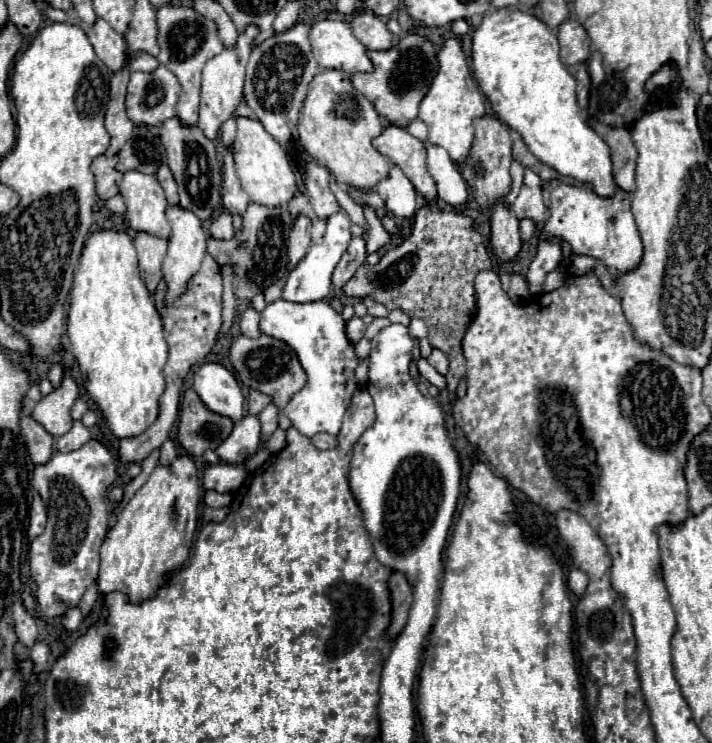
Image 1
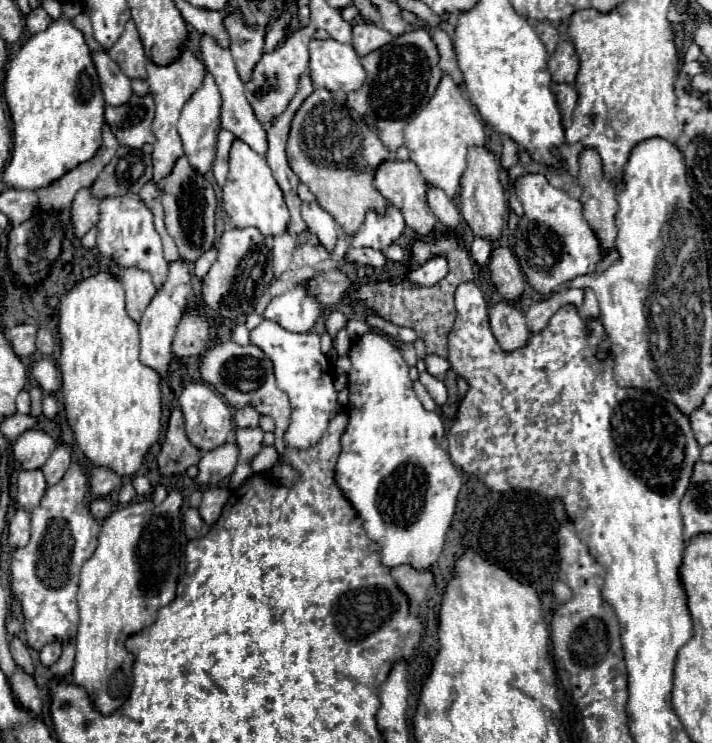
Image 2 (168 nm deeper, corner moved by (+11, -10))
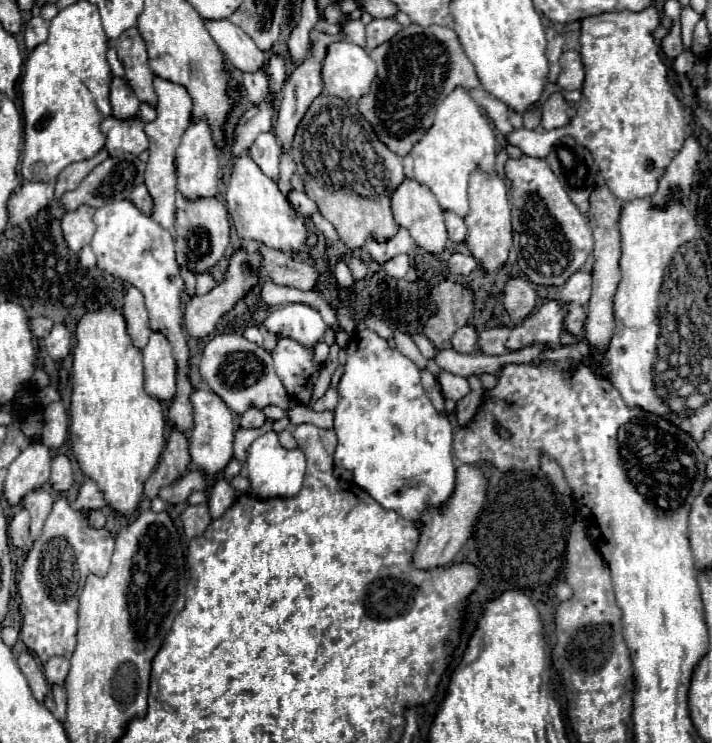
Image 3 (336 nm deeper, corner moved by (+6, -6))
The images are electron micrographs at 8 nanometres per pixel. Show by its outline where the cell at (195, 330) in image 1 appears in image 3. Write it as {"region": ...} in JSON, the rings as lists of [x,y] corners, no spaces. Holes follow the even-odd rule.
{"region":[[[86,480],[78,492],[78,498],[72,502],[72,508],[76,510],[100,510],[106,506],[106,500],[102,496],[102,490],[94,484],[94,480]]]}

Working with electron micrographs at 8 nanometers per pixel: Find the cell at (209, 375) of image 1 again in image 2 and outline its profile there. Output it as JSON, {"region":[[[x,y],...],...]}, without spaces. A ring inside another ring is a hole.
{"region":[[[203,382],[187,384],[183,394],[179,396],[179,406],[181,406],[183,418],[185,418],[187,438],[199,452],[215,450],[215,448],[227,444],[229,442],[229,434],[233,438],[233,416],[231,416],[231,410],[229,410],[227,402],[211,386],[203,384]]]}

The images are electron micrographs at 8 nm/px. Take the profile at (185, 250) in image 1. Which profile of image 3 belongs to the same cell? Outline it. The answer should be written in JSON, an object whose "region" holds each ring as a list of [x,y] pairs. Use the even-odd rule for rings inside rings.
{"region":[[[152,330],[150,340],[142,350],[142,354],[144,354],[144,376],[146,376],[144,390],[156,396],[158,400],[170,400],[176,394],[176,374],[178,374],[178,364],[174,360],[174,350],[170,348],[170,340],[166,340],[162,332]]]}

